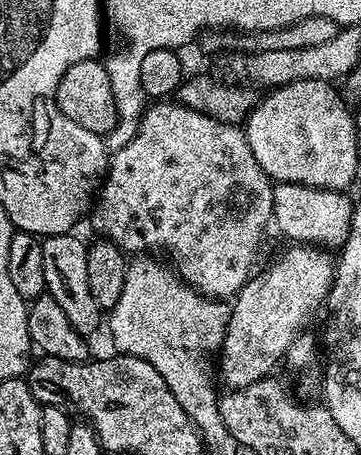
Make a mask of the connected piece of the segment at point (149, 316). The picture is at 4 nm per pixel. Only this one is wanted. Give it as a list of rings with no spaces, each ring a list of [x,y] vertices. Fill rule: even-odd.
[[[137,256],[129,262],[129,271],[123,280],[123,292],[113,310],[107,314],[107,330],[113,337],[113,350],[118,354],[139,356],[139,360],[147,360],[159,376],[163,376],[163,384],[171,388],[175,400],[179,400],[183,412],[192,421],[194,418],[209,416],[212,405],[218,403],[218,391],[213,391],[209,383],[209,374],[205,371],[205,357],[209,353],[220,351],[221,342],[225,339],[229,323],[230,303],[225,300],[214,300],[198,294],[192,286],[181,280],[176,269],[156,262],[153,256]]]

